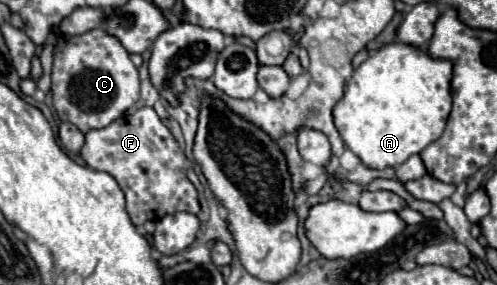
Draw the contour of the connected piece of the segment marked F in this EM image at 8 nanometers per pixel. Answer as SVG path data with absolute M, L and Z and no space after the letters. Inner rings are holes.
M140 108L132 114L124 114L110 126L88 130L84 136L86 142L80 150L82 160L90 168L108 172L116 178L126 194L128 214L136 228L142 228L146 220L160 220L166 214L200 212L198 192L186 176L186 154L152 108Z

